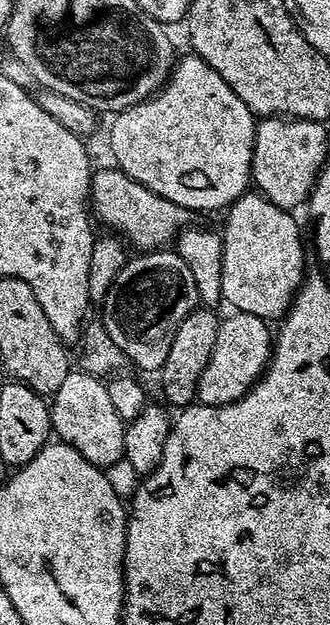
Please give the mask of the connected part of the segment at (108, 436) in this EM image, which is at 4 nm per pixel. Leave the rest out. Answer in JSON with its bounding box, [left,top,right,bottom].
[49,369,125,469]

